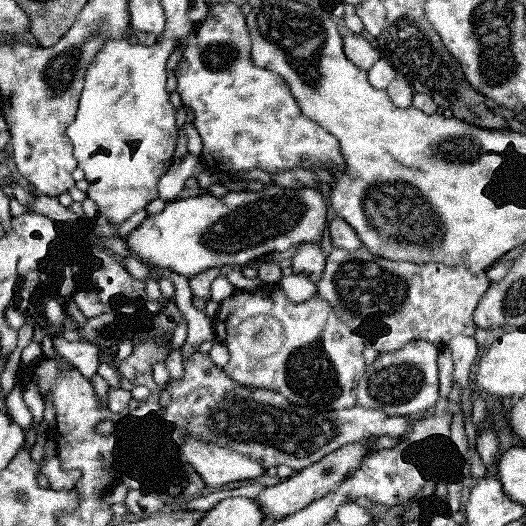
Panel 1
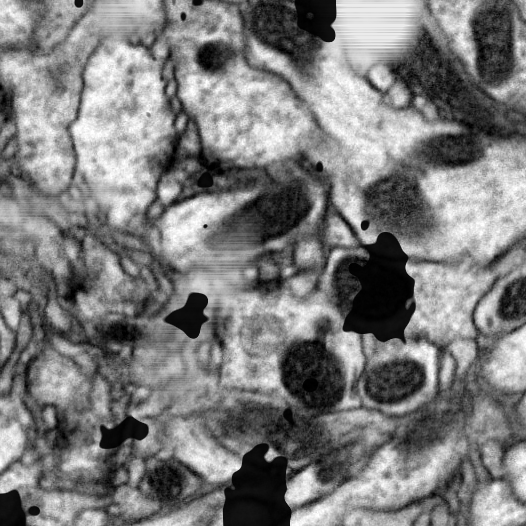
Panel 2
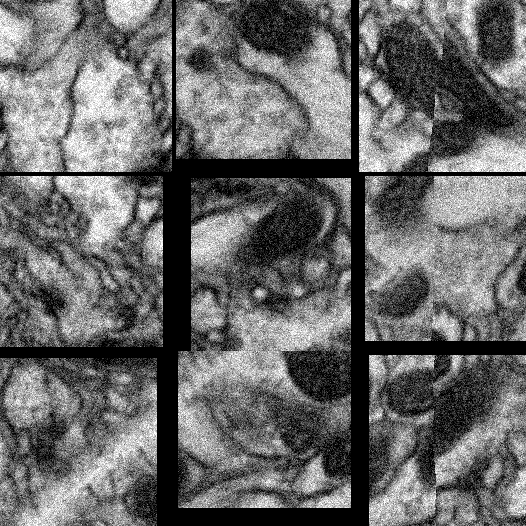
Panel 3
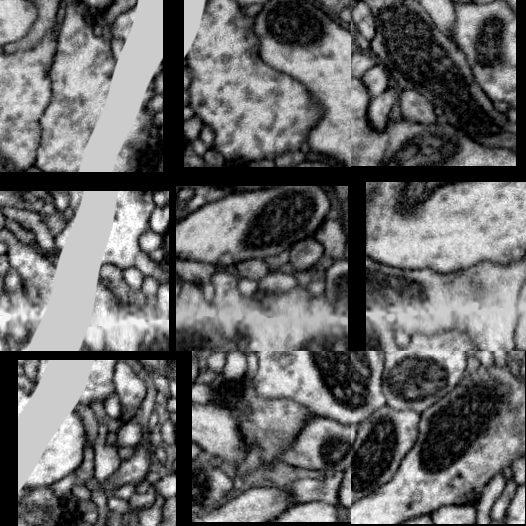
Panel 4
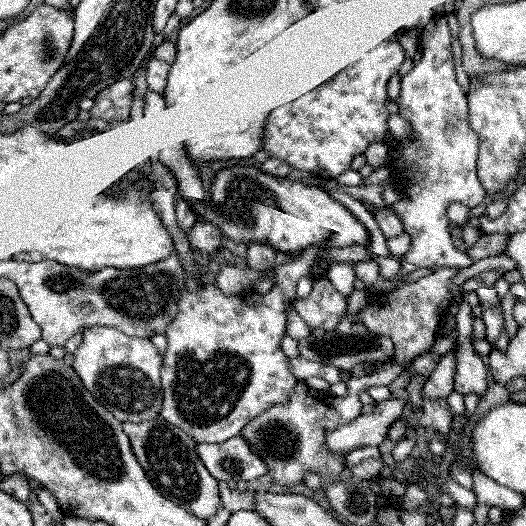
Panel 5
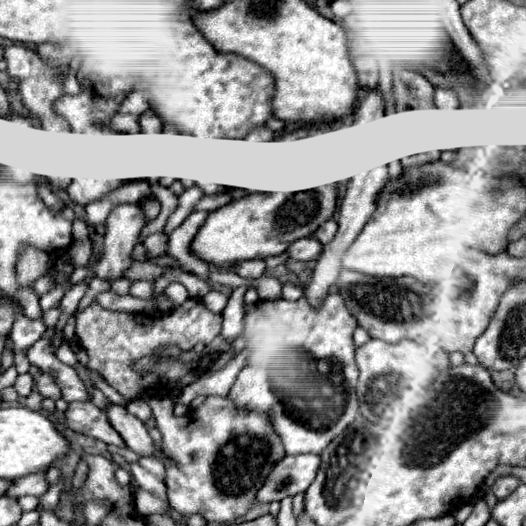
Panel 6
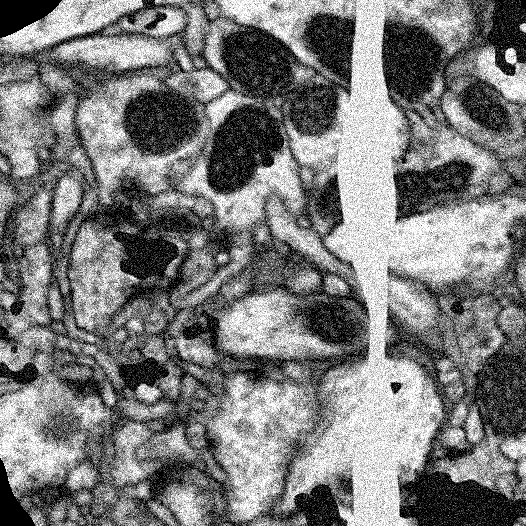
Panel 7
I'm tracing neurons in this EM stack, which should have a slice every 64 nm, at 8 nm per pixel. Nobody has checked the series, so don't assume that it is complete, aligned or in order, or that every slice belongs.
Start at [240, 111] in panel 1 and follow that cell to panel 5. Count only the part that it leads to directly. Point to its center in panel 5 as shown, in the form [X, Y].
[320, 131]

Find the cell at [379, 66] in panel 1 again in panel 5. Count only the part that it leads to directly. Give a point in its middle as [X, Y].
[156, 73]

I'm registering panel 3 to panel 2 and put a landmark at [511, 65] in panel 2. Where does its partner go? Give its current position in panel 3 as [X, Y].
[513, 52]

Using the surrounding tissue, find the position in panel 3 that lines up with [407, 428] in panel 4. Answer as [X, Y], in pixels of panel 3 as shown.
[405, 438]

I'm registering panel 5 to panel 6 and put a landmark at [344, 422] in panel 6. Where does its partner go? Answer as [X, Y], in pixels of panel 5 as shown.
[176, 418]

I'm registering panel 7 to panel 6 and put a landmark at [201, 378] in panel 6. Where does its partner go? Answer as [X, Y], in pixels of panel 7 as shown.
[151, 212]

